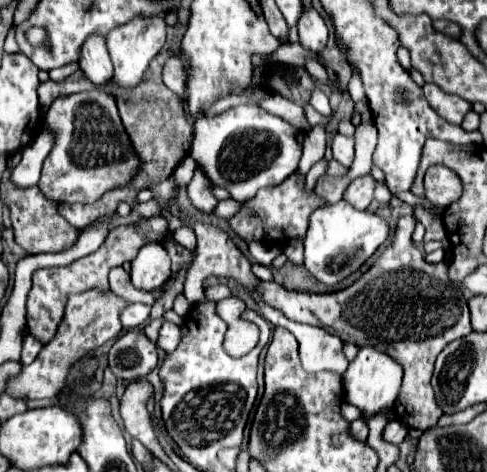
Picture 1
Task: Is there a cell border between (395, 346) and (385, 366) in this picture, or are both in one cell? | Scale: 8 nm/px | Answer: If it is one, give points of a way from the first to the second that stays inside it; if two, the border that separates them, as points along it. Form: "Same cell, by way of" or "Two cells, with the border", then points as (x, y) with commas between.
Two cells, with the border (359, 347), (376, 347), (382, 352), (387, 352), (396, 362), (402, 365), (404, 369), (403, 380), (393, 409)

